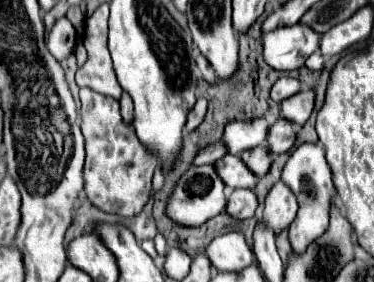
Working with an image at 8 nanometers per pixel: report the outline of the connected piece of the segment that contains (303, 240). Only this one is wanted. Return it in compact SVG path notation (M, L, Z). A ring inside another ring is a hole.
M311 143L297 147L283 169L281 181L293 191L299 203L297 217L289 227L289 243L295 253L305 253L307 245L315 243L321 235L327 233L331 207L335 205L335 195L337 195L335 185L333 185L333 173L325 159L325 149L321 145L311 145Z

